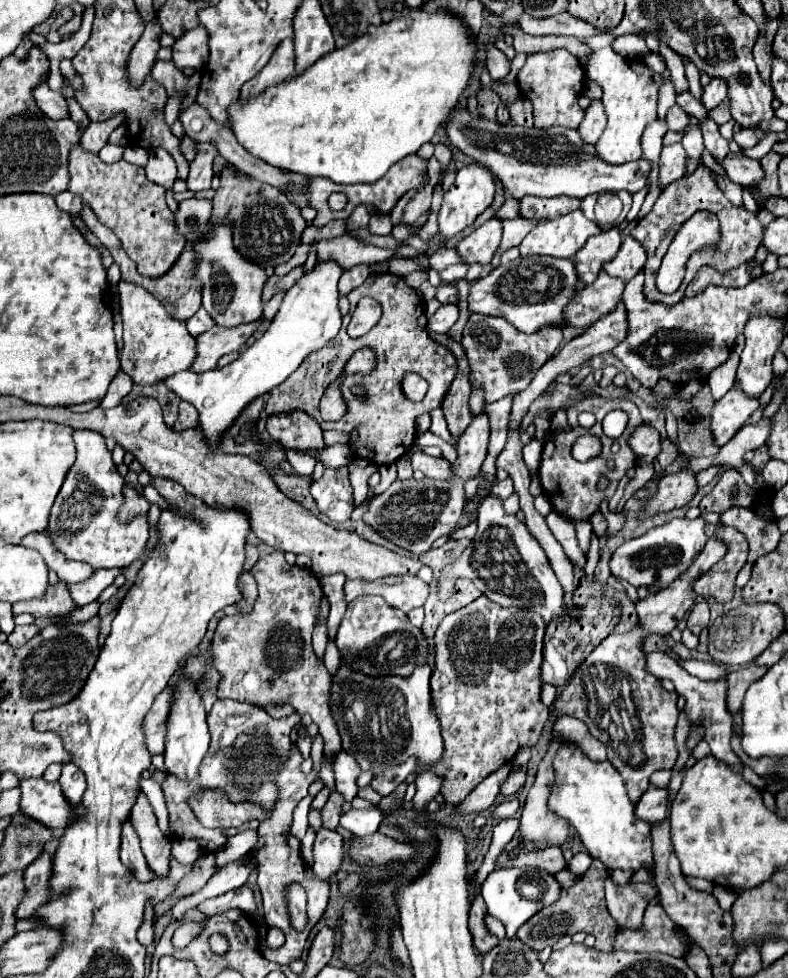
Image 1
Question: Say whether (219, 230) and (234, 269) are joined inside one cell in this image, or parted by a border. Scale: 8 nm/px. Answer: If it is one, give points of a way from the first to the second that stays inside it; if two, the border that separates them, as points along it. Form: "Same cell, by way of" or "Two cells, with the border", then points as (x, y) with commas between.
Same cell, by way of (222, 250)

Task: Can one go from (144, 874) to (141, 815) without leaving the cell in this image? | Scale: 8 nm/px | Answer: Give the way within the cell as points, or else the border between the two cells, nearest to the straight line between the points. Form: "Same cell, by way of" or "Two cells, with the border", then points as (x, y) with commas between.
Two cells, with the border (130, 817), (139, 837), (146, 863), (152, 870), (152, 873), (154, 873), (155, 878)

